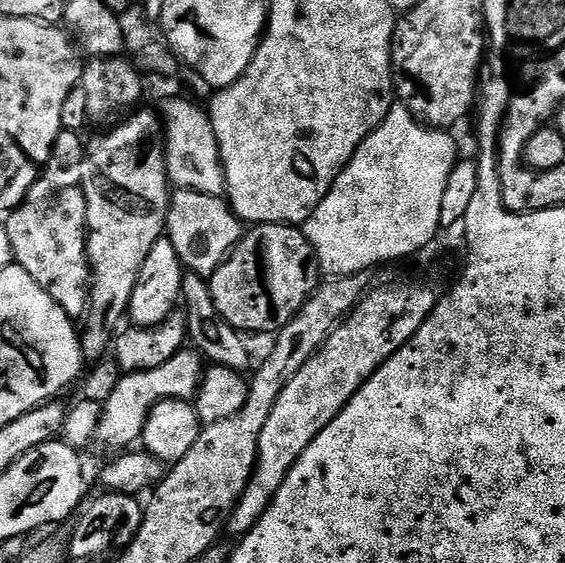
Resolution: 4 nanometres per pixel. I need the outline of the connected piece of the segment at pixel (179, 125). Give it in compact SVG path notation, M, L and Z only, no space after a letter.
M170 97L160 108L160 120L164 126L166 176L174 189L200 191L200 195L222 197L226 192L226 176L220 159L220 147L216 143L216 131L212 131L207 110L203 106L201 109L193 105L198 103L186 97Z

